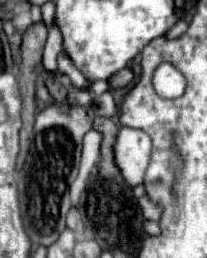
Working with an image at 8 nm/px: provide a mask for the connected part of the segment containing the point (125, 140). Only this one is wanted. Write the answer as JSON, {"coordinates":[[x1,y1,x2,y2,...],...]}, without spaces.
{"coordinates":[[127,126,119,130,119,138,115,144,115,162,119,162,119,170,123,170,123,178,127,178,129,186,135,188,143,182,151,150,151,138,143,130]]}

